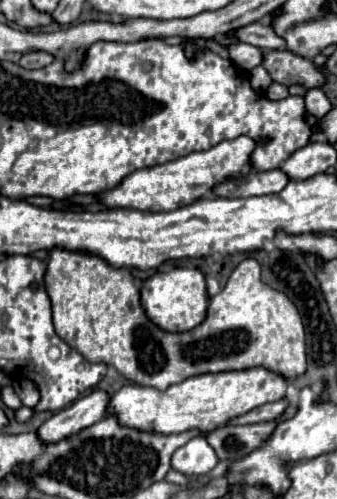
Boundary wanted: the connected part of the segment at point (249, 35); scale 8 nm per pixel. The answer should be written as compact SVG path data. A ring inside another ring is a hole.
M268 16L262 18L260 22L246 24L244 28L238 28L234 32L238 32L238 40L248 42L252 46L258 46L262 50L282 50L282 48L286 48L286 40L274 32L274 26L272 26Z

